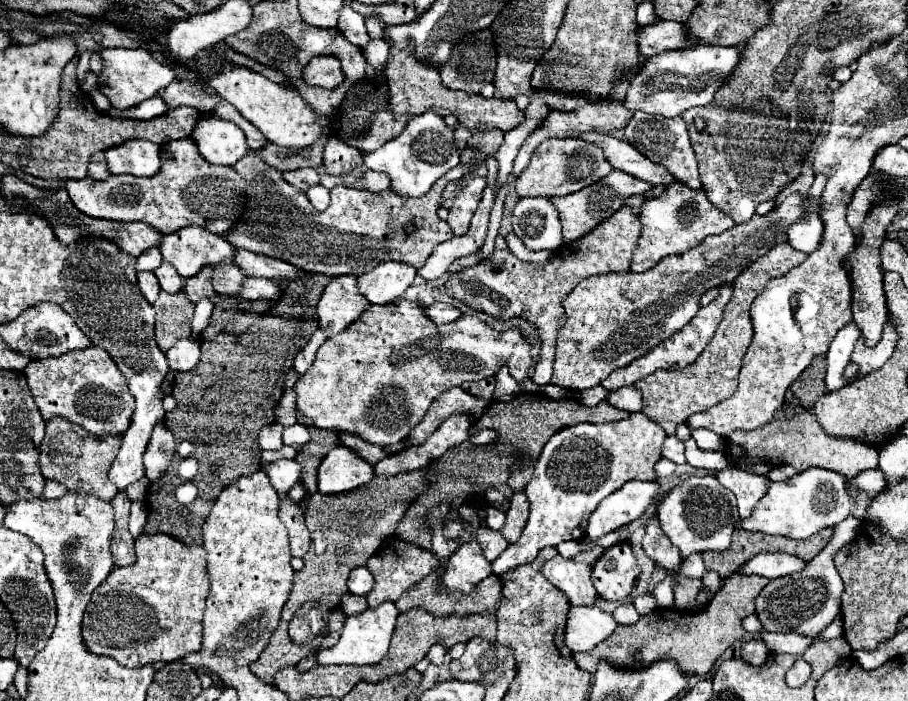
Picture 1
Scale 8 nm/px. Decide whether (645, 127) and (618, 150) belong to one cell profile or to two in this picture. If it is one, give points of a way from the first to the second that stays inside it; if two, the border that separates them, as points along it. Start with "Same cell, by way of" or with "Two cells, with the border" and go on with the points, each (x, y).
Two cells, with the border (624, 139), (628, 140), (628, 143), (642, 153), (644, 157), (663, 165), (670, 173), (673, 173), (677, 182)

